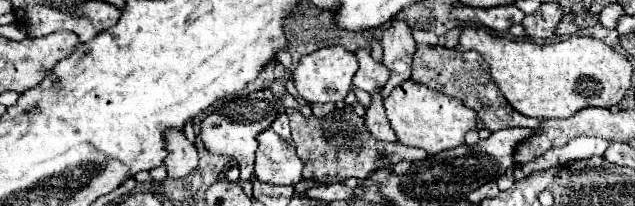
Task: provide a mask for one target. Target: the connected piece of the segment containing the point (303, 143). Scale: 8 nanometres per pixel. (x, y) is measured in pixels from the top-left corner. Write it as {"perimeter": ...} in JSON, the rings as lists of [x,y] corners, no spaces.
{"perimeter":[[[352,106],[336,108],[334,114],[328,114],[324,118],[318,116],[304,116],[296,108],[286,110],[292,126],[292,140],[296,144],[298,156],[304,162],[302,178],[306,180],[316,180],[320,184],[332,184],[332,182],[344,182],[346,178],[354,176],[358,180],[368,178],[380,162],[386,166],[398,164],[400,160],[408,162],[418,162],[426,158],[426,152],[420,148],[410,148],[400,142],[382,142],[374,138],[364,124],[364,116],[358,116]]]}

